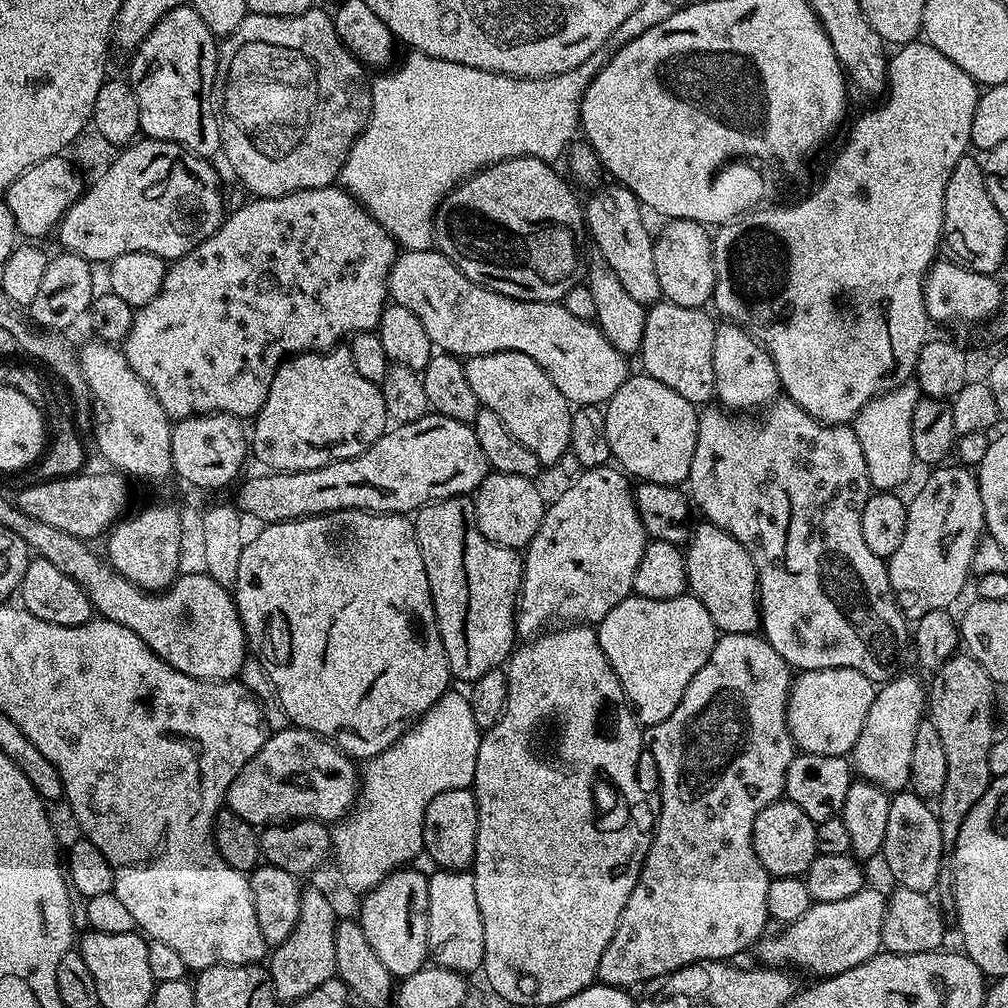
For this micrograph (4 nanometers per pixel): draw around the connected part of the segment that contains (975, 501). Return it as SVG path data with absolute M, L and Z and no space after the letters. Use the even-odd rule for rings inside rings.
M964 466L948 467L933 467L929 471L932 473L929 474L928 481L917 490L916 497L907 501L906 534L902 534L898 550L894 550L894 554L886 560L896 605L900 607L901 614L912 622L930 614L930 610L943 612L951 609L951 604L963 594L968 576L970 580L974 550L980 545L986 532L982 494L975 475Z

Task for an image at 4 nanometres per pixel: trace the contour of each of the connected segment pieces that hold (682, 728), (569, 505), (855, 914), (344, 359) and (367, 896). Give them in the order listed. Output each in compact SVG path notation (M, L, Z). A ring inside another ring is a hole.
M725 632L717 639L706 666L702 666L702 670L694 674L690 686L686 686L686 694L682 694L682 702L674 706L674 714L670 714L670 718L666 718L661 724L651 725L650 752L652 748L652 760L656 763L657 774L660 775L660 804L658 800L656 827L652 833L652 845L644 859L638 882L634 890L630 890L630 898L626 898L626 906L614 930L614 938L610 938L610 946L606 946L606 954L602 954L602 962L598 962L596 979L599 983L628 990L631 989L631 984L643 986L656 976L665 976L688 964L699 964L706 960L728 962L736 958L732 956L746 951L752 943L753 947L765 935L764 927L770 924L766 906L770 877L768 871L762 866L762 862L758 862L752 845L752 835L754 818L757 814L784 796L786 770L790 770L790 762L798 754L796 743L792 741L792 732L788 729L788 694L792 690L793 679L793 669L782 658L782 654L778 654L778 650L770 646L770 642L765 640L763 635L751 632L746 634Z
M616 466L590 468L579 474L553 504L551 501L545 507L538 534L534 534L523 553L524 583L520 585L516 609L517 637L535 638L549 626L599 625L618 602L633 595L634 570L638 570L638 562L642 562L644 548L650 542L636 509L633 485Z
M865 886L850 898L842 898L842 902L813 903L802 918L781 931L784 932L781 936L769 935L759 941L759 963L769 968L801 968L813 972L816 978L842 974L842 970L850 970L881 951L882 922L887 909L885 893L872 886Z
M337 346L323 352L302 352L289 355L274 374L274 378L270 382L270 394L266 394L266 402L255 417L254 423L256 425L250 428L250 452L253 457L257 456L265 464L265 469L277 472L305 472L306 470L314 470L332 464L336 460L353 460L355 456L360 456L379 436L384 435L390 421L386 410L386 402L380 393L380 384L370 382L366 378L362 378L362 374L358 374L358 369L354 366L351 347Z
M404 866L389 873L376 888L363 893L358 919L362 926L362 934L366 934L366 942L378 954L382 966L390 970L393 977L403 978L414 974L419 968L425 967L428 955L428 876L415 872L412 866Z

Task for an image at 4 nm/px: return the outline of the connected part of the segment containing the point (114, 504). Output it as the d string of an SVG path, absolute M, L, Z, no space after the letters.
M115 470L104 471L108 472L29 483L29 488L22 489L14 496L14 503L30 518L38 518L38 522L46 522L46 526L54 526L54 530L62 530L82 541L92 542L95 536L103 537L125 515L124 507L128 504L129 481Z

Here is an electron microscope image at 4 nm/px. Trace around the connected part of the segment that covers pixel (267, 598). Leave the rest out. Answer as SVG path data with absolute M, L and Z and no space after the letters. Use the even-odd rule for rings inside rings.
M343 508L341 512L323 512L320 516L304 516L301 520L264 524L261 529L253 540L251 537L245 543L234 585L236 609L251 655L263 666L274 686L281 710L295 727L305 728L325 740L331 740L341 752L352 757L353 761L367 762L373 756L386 751L399 736L403 736L410 725L429 712L438 698L442 698L450 688L448 659L436 625L436 611L430 594L430 582L426 578L426 566L422 562L422 550L418 546L415 523L404 514Z

